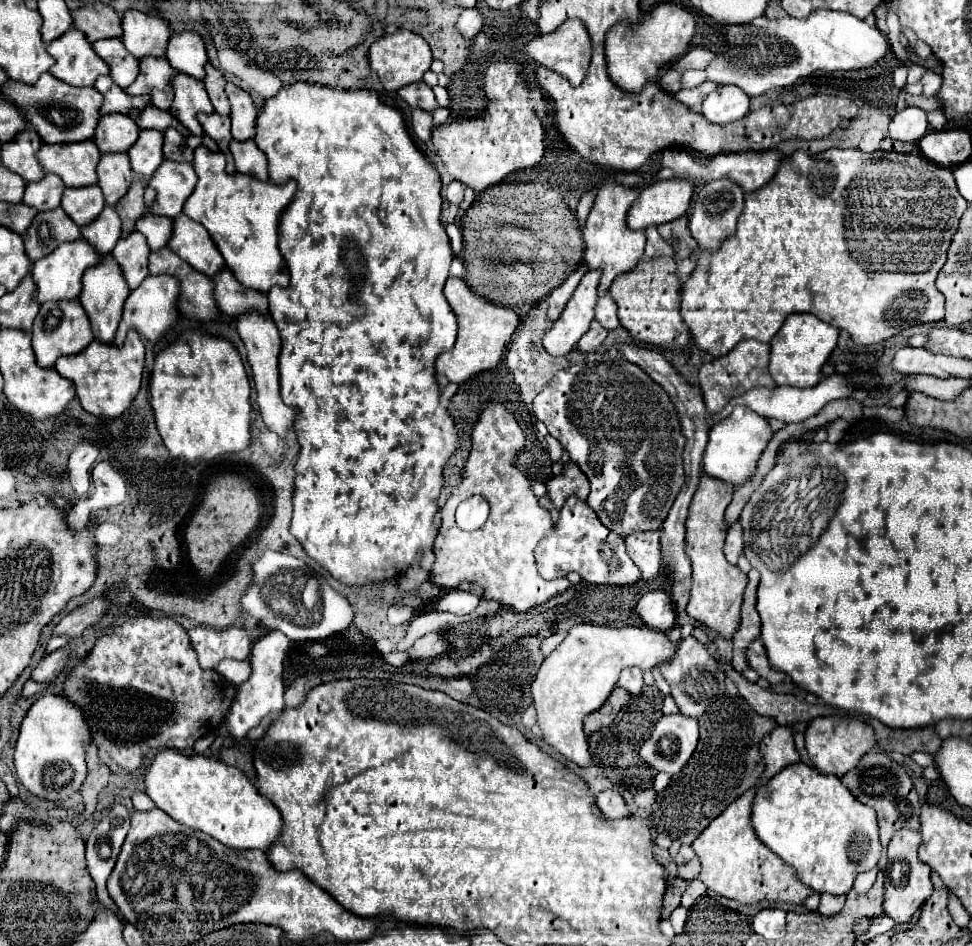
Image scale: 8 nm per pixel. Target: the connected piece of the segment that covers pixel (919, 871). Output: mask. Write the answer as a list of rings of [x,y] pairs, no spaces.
[[[900,829],[888,843],[888,865],[884,869],[884,909],[886,915],[896,921],[896,925],[908,925],[914,911],[932,895],[930,867],[918,859],[918,845],[922,841],[920,831]]]

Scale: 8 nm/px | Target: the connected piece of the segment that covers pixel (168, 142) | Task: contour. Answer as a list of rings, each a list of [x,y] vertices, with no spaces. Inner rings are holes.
[[[166,129],[164,131],[164,157],[166,159],[174,159],[174,161],[192,161],[194,157],[194,149],[196,147],[210,147],[212,151],[218,151],[218,145],[214,139],[210,139],[208,135],[202,135],[202,137],[196,137],[196,135],[190,135],[190,137],[182,137],[176,129]]]

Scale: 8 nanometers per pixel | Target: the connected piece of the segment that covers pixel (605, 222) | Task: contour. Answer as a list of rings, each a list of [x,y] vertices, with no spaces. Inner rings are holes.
[[[608,179],[604,183],[604,187],[598,189],[594,207],[586,219],[586,225],[582,229],[584,233],[584,241],[586,241],[586,253],[584,253],[584,261],[588,265],[590,271],[598,269],[602,273],[600,277],[600,285],[598,285],[598,293],[606,293],[612,285],[612,281],[622,275],[628,273],[630,269],[636,267],[636,261],[640,261],[644,257],[644,247],[646,247],[646,235],[644,231],[630,231],[626,227],[626,213],[632,205],[632,201],[638,197],[636,189],[624,187],[620,183],[614,183],[612,179]]]

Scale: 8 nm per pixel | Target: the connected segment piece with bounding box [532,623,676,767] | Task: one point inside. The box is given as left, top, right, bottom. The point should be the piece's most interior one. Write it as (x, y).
(576, 679)

